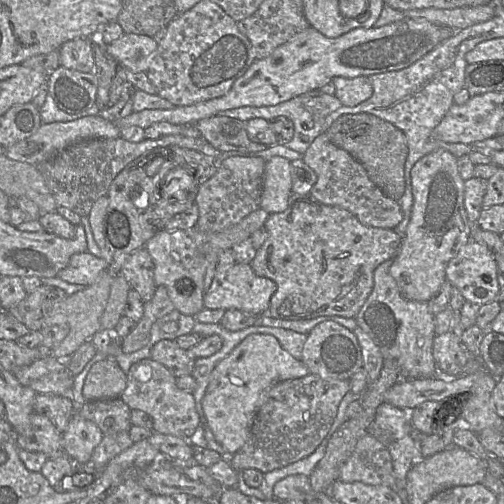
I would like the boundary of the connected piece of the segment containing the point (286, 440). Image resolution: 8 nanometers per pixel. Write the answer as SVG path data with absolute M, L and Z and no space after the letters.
M311 373L277 383L257 412L246 443L230 455L230 465L236 471L257 469L265 474L309 456L327 435L341 400L349 391L350 379L325 380Z

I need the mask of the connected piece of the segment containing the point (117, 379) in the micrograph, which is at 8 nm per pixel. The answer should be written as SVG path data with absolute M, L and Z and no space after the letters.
M114 357L96 362L90 369L83 387L85 401L111 400L121 397L126 388L127 375Z

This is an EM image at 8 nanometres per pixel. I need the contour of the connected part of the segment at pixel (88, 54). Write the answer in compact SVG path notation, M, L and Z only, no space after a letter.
M77 38L63 43L59 51L60 65L83 73L94 72L94 43L90 38Z

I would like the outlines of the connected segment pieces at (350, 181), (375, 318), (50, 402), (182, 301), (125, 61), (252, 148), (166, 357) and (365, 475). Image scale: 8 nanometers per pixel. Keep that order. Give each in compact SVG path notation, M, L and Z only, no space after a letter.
M326 133L317 136L303 155L304 162L315 172L317 181L310 196L320 203L345 209L362 224L394 229L403 219L398 201L386 196L369 178L363 165L347 151L334 145Z
M394 258L374 270L374 287L356 316L356 321L378 346L384 359L394 359L399 366L400 379L431 378L438 375L433 358L435 315L428 302L406 299L390 274Z
M36 394L34 411L47 417L56 429L63 434L72 416L77 411L77 405L70 396Z
M259 208L239 223L220 232L207 233L192 227L186 230L161 230L145 244L153 264L156 286L164 286L175 310L184 315L196 316L204 309L204 277L207 267L215 262L219 254L248 238L264 226L269 214Z
M123 33L118 39L105 46L105 51L125 69L147 73L149 60L157 46L158 38Z
M214 115L194 125L200 135L221 153L257 152L269 146L249 139L246 122L236 118Z
M160 340L151 349L150 358L164 365L175 377L191 375L196 359L180 348L174 340Z
M369 432L363 434L342 465L339 480L383 485L395 490L393 464L387 447Z

